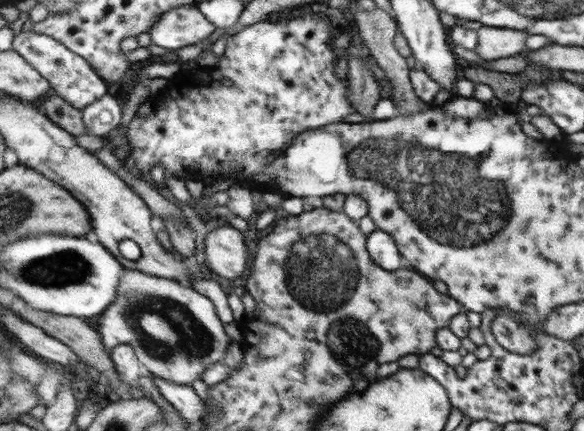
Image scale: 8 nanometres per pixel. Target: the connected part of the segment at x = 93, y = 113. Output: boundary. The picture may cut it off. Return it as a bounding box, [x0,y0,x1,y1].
[84,93,122,136]

